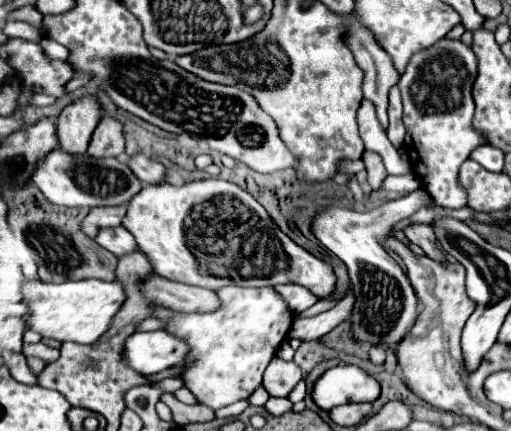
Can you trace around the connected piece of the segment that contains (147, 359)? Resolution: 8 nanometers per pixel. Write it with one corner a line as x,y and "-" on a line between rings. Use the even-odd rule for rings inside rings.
166,331
134,333
126,341
124,357
142,375
156,375
178,365
190,353
188,343

